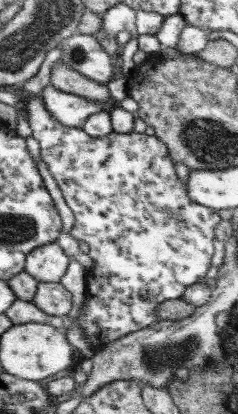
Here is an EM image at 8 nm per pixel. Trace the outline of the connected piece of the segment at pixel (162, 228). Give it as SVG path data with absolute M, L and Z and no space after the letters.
M28 95L27 100L27 114L28 123L32 130L32 135L36 140L39 140L41 146L41 158L48 164L52 176L56 178L58 186L62 189L66 202L75 214L75 226L71 231L70 236L76 237L78 240L82 240L88 244L88 255L92 257L94 266L87 270L88 274L88 298L84 304L84 308L80 311L80 315L76 317L76 326L80 328L86 343L93 352L97 352L98 349L106 347L108 343L116 341L116 339L122 339L122 337L132 333L132 331L139 331L143 328L153 325L158 321L158 310L160 304L163 302L183 298L183 294L186 289L192 284L202 283L206 279L208 270L212 268L212 258L214 258L214 242L216 242L216 226L220 224L221 215L220 211L198 204L190 198L187 184L179 177L176 170L176 162L171 157L170 150L166 143L162 142L161 138L158 138L150 130L145 133L134 132L132 134L118 134L118 132L112 131L106 136L96 138L90 136L83 128L70 128L70 126L64 126L62 122L58 122L50 112L46 104L44 104L44 98L40 95Z

